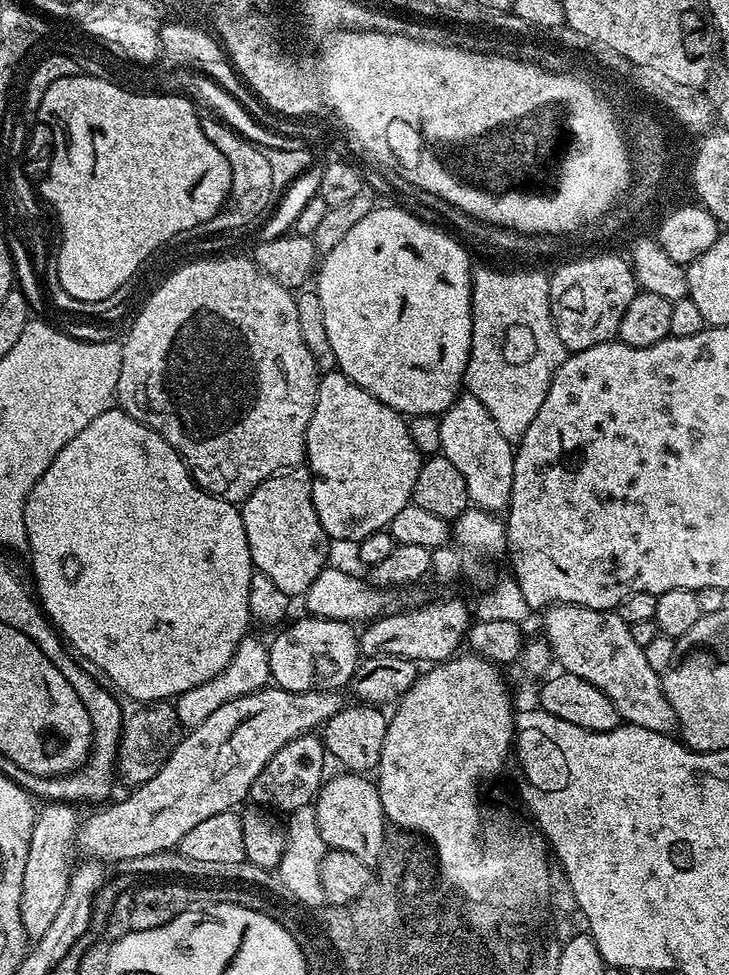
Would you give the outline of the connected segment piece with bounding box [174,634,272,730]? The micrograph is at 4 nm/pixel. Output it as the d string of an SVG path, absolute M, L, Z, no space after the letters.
M255 635L245 636L244 641L236 645L234 658L226 662L226 670L210 682L202 682L202 686L194 686L194 690L186 690L180 696L175 697L174 707L177 714L179 727L184 730L191 730L202 726L214 710L226 706L226 702L234 702L234 698L242 698L260 691L261 688L269 687L272 675L270 674L270 654L268 644L265 641L255 640Z

